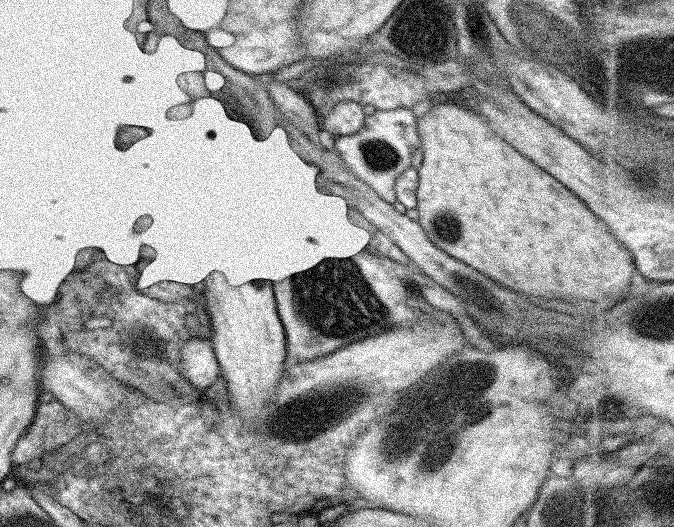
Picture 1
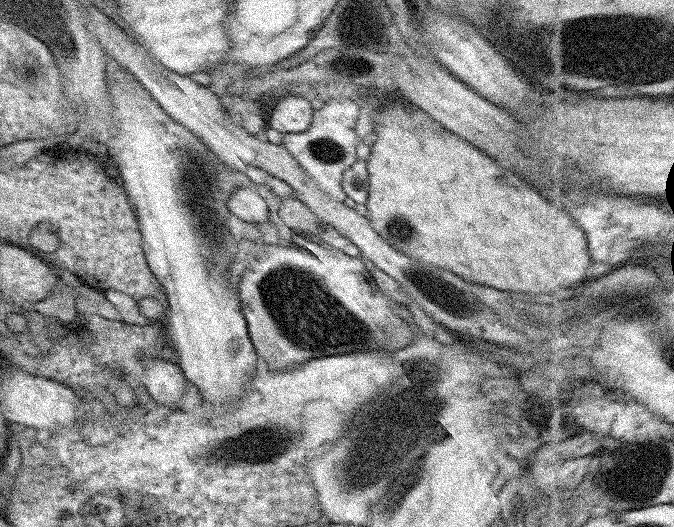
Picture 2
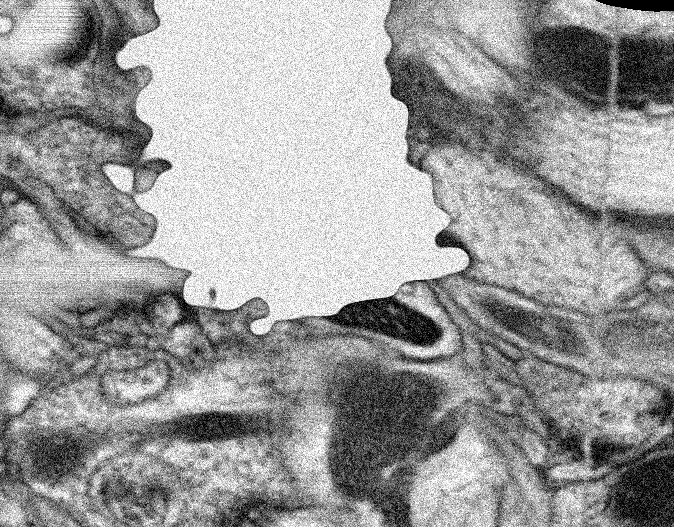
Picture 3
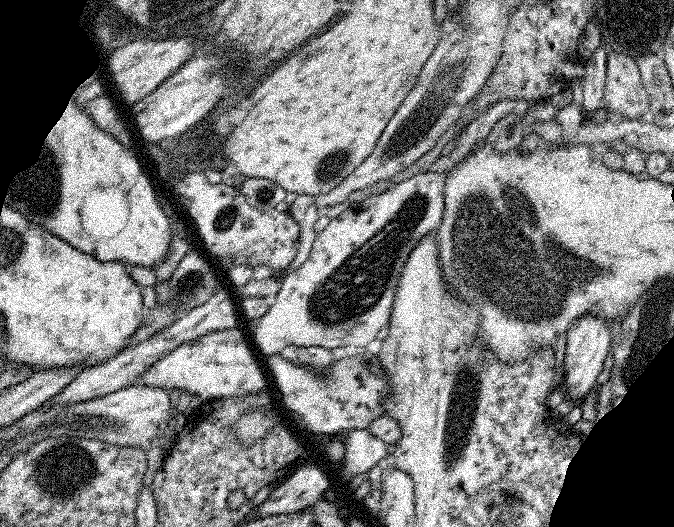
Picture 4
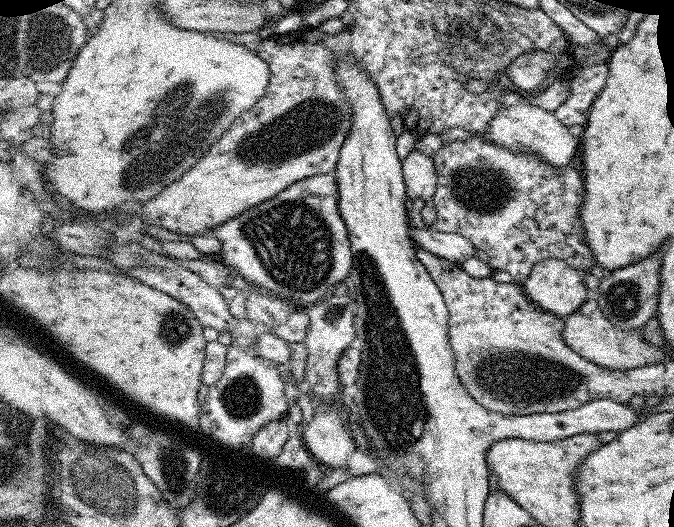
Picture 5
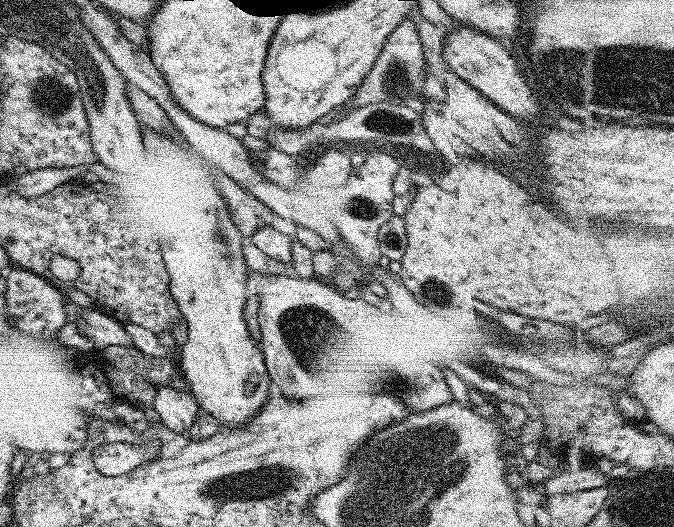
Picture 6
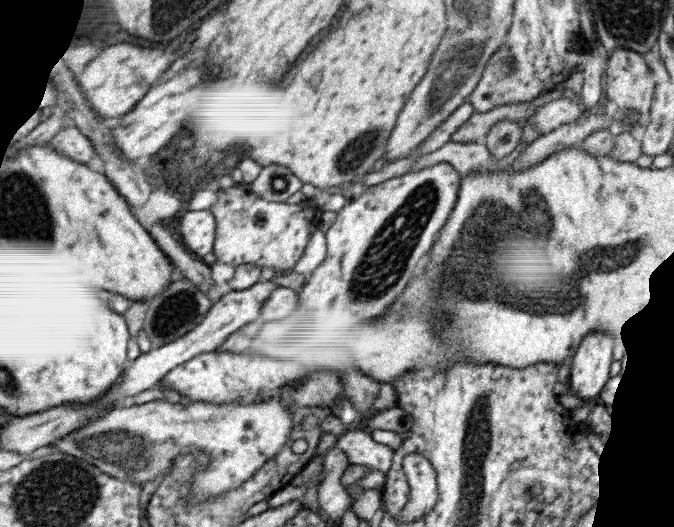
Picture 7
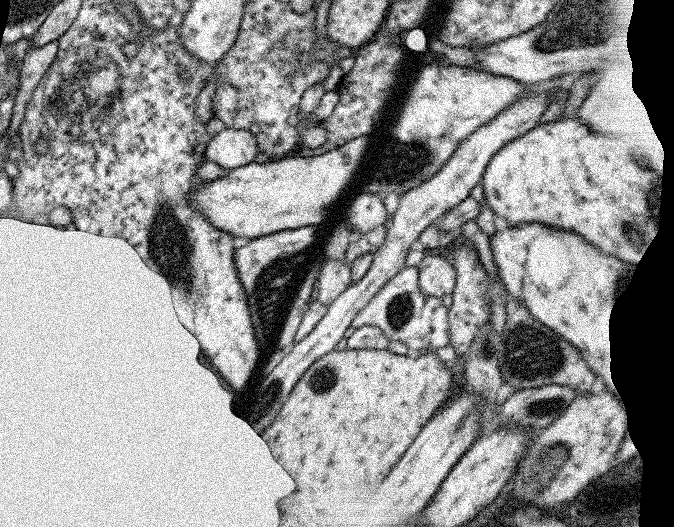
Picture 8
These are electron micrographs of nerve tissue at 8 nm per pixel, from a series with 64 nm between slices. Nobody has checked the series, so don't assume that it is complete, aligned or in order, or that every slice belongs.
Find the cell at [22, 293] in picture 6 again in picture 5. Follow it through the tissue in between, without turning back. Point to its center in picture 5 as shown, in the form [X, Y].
[554, 283]

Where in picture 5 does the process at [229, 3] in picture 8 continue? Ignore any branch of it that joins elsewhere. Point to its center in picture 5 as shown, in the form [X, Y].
[528, 128]

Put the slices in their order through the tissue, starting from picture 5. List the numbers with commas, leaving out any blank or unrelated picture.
5, 1, 8, 2, 6, 4, 3, 7

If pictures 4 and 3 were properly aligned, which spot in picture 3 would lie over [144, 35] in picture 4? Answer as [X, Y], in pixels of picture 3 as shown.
[537, 34]

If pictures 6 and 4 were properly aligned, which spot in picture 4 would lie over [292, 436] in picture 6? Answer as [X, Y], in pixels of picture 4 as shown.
[428, 342]

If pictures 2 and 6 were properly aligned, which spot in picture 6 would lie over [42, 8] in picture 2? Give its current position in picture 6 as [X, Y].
[70, 36]

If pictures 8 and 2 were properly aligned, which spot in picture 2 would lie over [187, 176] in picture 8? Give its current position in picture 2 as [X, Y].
[199, 428]

